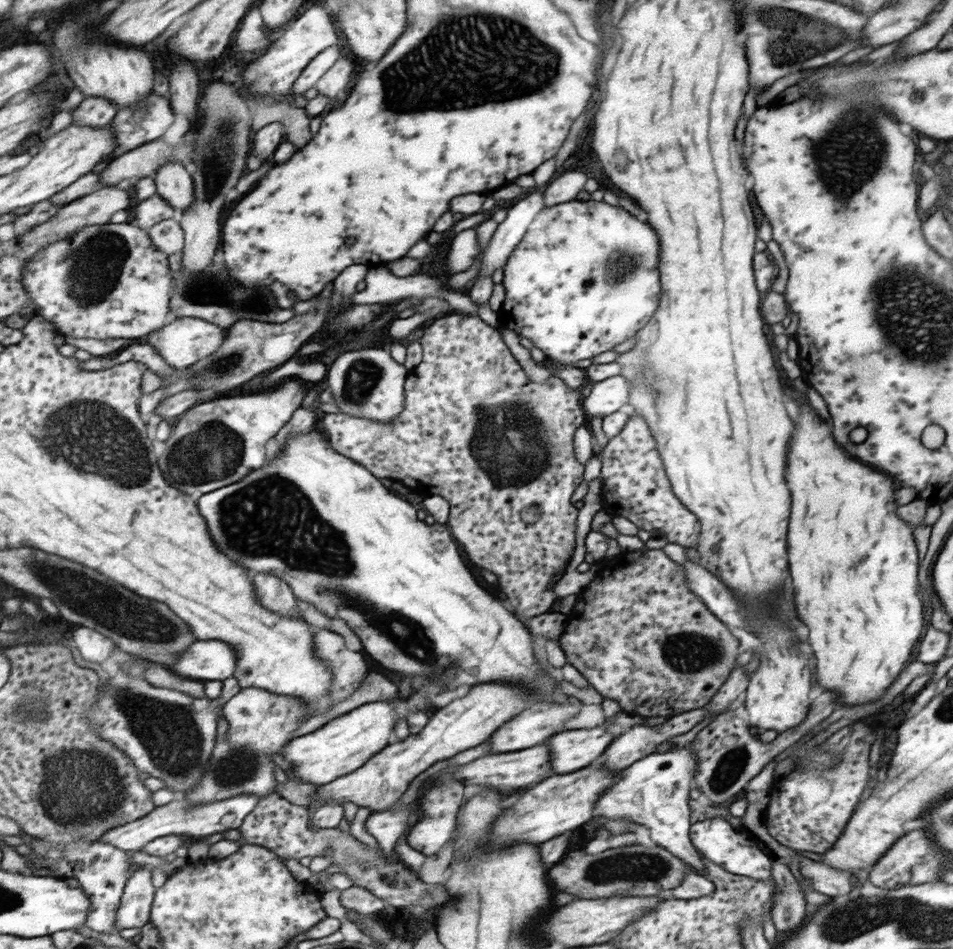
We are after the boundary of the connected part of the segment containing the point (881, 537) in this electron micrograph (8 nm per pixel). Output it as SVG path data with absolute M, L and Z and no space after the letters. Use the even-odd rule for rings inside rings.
M787 396L787 406L791 414L791 404L795 402L795 410L799 410L801 420L797 422L797 430L793 430L793 436L789 440L789 456L787 456L787 488L791 492L791 514L789 514L789 530L787 530L787 554L789 554L789 574L791 574L791 584L795 590L793 602L797 606L797 616L799 620L809 626L807 628L807 644L811 648L811 654L815 656L815 680L823 690L829 690L837 696L837 704L867 704L873 700L879 700L885 690L897 680L899 672L911 658L911 650L915 642L921 638L921 628L923 628L923 606L917 598L917 550L911 538L911 528L895 516L895 504L893 504L893 480L889 478L889 492L887 492L887 478L883 474L877 474L851 458L843 450L837 450L833 444L833 438L829 436L827 424L823 424L813 410L805 404L803 398L799 396Z

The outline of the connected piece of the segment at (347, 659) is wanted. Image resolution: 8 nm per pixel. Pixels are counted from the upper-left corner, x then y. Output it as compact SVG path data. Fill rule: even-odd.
M329 630L317 631L316 649L318 658L328 662L335 673L331 697L342 700L351 695L368 672L363 654L347 650L345 636Z

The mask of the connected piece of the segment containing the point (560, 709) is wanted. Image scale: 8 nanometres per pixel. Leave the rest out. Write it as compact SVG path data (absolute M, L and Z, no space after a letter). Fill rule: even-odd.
M569 698L563 704L533 704L517 718L511 718L489 738L489 752L515 752L535 746L557 732L557 728L569 720L581 708L580 702Z

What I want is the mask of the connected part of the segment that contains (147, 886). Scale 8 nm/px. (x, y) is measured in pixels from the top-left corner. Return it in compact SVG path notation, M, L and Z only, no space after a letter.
M143 867L129 878L117 913L117 930L141 928L150 923L158 888L151 880L151 867Z

